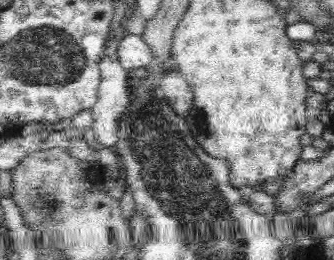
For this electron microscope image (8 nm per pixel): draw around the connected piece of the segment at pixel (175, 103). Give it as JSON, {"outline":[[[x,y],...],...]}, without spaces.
{"outline":[[[171,70],[158,81],[158,87],[181,119],[189,116],[195,106],[195,96],[189,83],[181,76],[179,70]]]}

